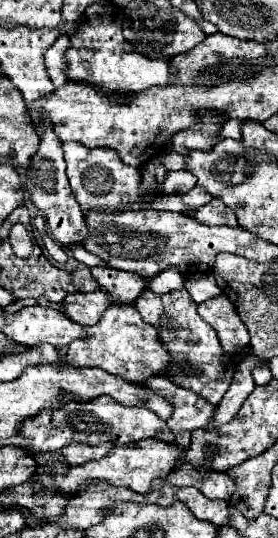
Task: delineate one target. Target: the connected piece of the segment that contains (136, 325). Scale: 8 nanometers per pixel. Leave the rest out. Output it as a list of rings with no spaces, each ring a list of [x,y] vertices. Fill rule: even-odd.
[[[111,306],[95,326],[83,326],[87,336],[69,344],[65,360],[75,366],[97,366],[127,382],[143,382],[153,374],[169,370],[171,358],[157,338],[155,326],[141,320],[135,306]]]

